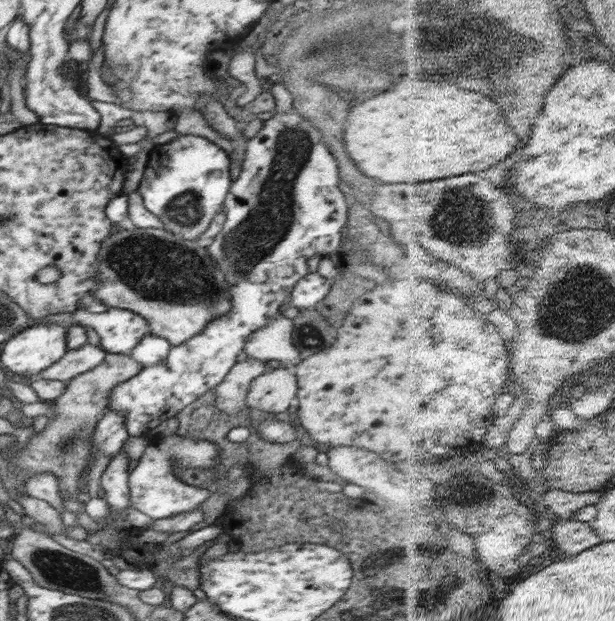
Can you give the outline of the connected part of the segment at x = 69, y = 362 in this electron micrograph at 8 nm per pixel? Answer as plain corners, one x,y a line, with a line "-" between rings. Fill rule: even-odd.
85,344
79,349
67,349
66,354
59,361
43,370
40,374
26,375
25,381
37,381
39,379
56,379
57,381
68,381
71,378
81,375
97,367
107,353
101,348
96,348
92,344

